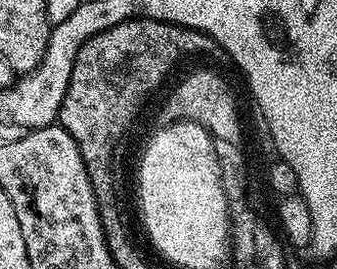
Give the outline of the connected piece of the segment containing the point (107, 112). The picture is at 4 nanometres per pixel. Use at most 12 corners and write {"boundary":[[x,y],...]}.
{"boundary":[[150,17],[89,37],[57,123],[89,175],[139,100],[209,40]]}

